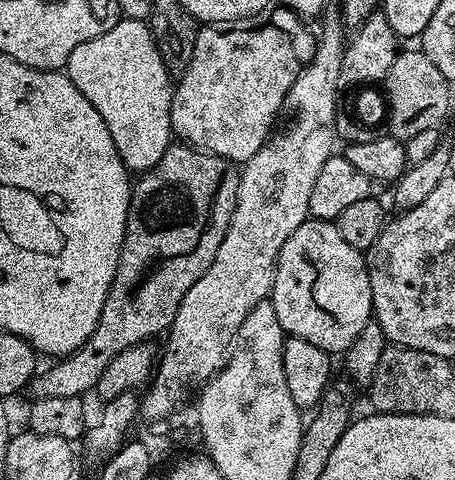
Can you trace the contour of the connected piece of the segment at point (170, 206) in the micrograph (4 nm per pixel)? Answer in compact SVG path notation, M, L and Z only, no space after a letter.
M176 141L162 153L158 165L135 180L120 264L106 293L98 325L79 349L33 375L26 388L32 399L87 396L87 391L99 385L108 366L116 363L118 353L147 340L147 335L163 336L167 332L182 297L210 269L210 261L214 261L214 253L218 253L218 245L226 237L240 173L241 168L228 160Z

